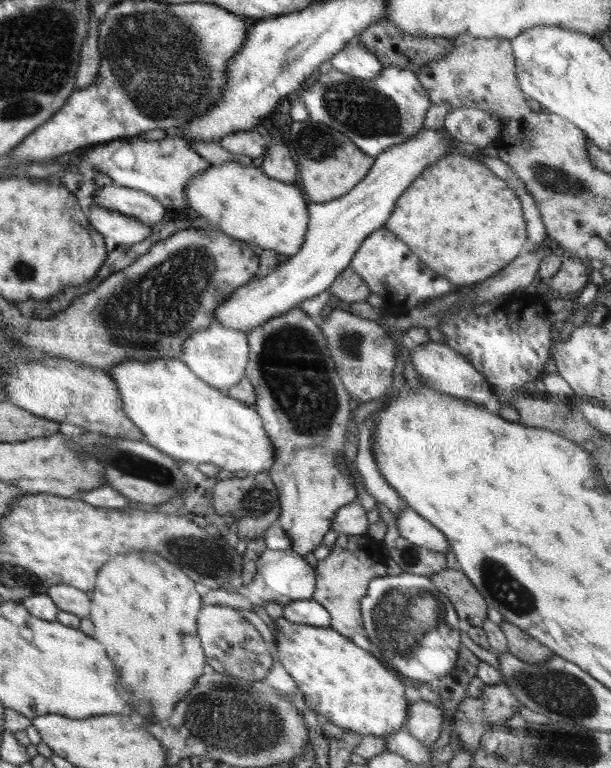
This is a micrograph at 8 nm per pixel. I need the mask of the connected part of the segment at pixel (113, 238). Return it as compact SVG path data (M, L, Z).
M93 202L88 213L91 214L92 226L106 239L109 253L119 246L142 242L148 234L152 234L153 229L157 229L157 226L146 225L120 212L96 207Z

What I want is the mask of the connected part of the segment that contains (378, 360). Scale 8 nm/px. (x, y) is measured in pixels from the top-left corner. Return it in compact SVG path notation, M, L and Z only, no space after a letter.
M340 308L332 309L325 318L317 317L317 324L326 338L328 352L349 398L364 404L379 399L390 390L396 368L396 340L384 325Z

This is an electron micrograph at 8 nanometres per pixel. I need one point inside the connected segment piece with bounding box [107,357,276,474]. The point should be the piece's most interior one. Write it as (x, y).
(181, 415)

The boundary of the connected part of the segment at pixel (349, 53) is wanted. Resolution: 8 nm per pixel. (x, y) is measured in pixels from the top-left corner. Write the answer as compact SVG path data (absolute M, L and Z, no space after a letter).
M358 40L350 41L340 52L336 52L330 59L330 64L334 70L362 80L372 80L380 76L383 69L378 58L370 54L364 46L360 46Z

